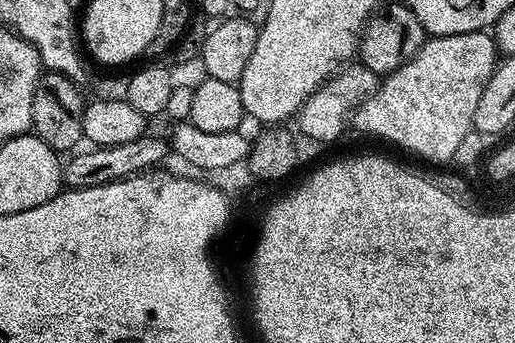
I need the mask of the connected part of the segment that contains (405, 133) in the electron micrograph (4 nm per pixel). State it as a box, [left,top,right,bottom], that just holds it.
[353,31,497,160]

